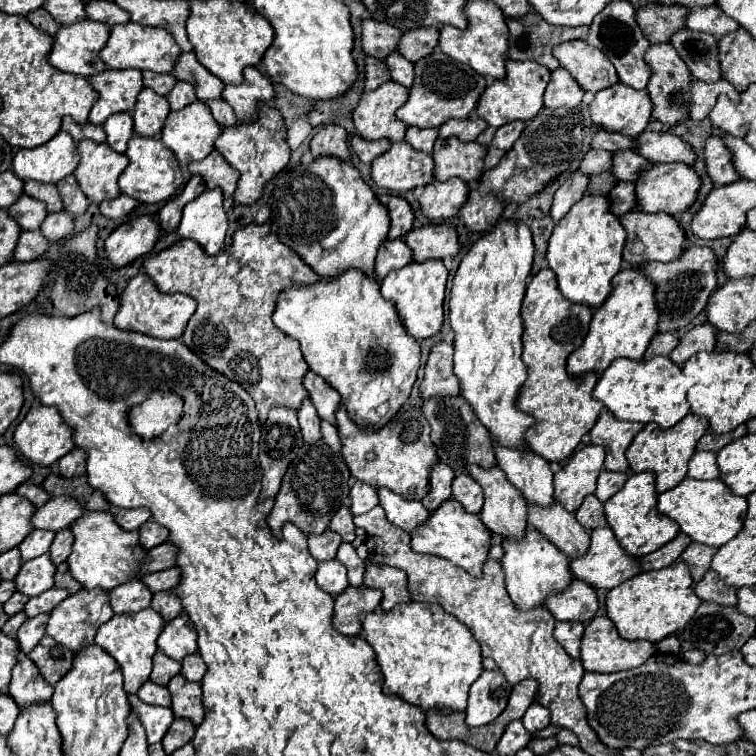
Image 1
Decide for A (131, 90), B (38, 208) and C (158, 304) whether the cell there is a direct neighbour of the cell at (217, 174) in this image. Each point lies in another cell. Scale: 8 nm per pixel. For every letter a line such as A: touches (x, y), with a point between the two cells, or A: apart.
A: apart
B: apart
C: apart

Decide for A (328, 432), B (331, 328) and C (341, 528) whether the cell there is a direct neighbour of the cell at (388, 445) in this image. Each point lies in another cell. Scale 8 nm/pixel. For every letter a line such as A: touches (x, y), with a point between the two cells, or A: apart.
A: touches (339, 438)
B: touches (356, 422)
C: touches (351, 510)

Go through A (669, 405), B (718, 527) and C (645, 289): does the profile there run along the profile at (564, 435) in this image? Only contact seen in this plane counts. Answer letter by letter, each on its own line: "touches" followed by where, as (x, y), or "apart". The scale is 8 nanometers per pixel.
A: touches (593, 394)
B: apart
C: touches (578, 348)

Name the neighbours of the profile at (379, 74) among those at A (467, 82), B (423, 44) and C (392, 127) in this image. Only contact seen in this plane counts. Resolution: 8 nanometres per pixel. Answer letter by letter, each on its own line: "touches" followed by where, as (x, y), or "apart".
A: touches (388, 69)
B: apart
C: touches (378, 86)

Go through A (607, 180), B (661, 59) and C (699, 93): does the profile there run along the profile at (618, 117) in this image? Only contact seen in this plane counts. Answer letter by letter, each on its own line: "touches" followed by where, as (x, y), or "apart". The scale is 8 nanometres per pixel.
A: apart
B: touches (651, 101)
C: apart

